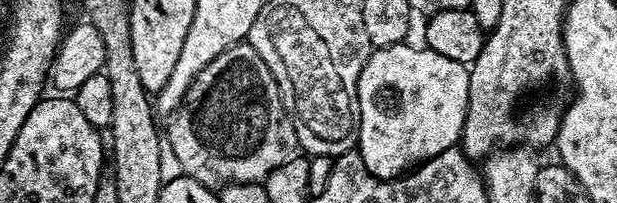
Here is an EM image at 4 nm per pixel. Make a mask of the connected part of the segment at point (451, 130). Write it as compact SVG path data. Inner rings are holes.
M411 44L375 49L359 76L357 152L367 170L382 181L402 177L429 158L456 148L469 107L468 66Z

